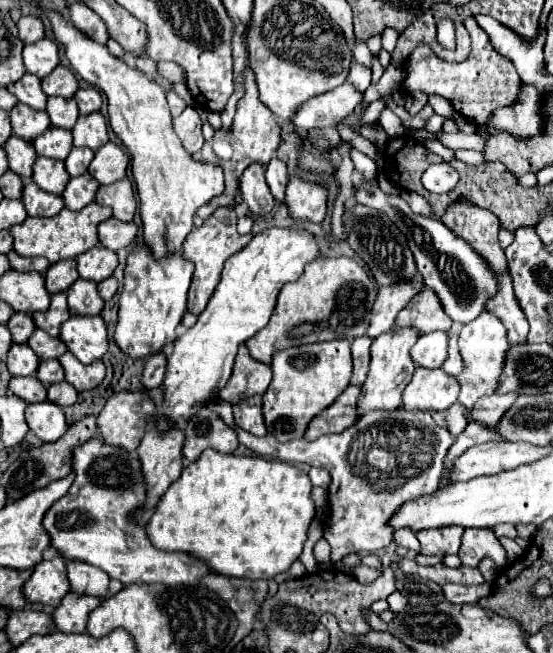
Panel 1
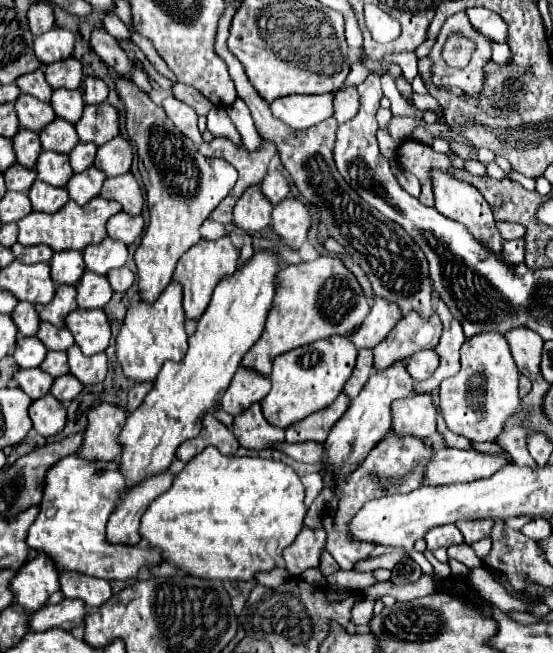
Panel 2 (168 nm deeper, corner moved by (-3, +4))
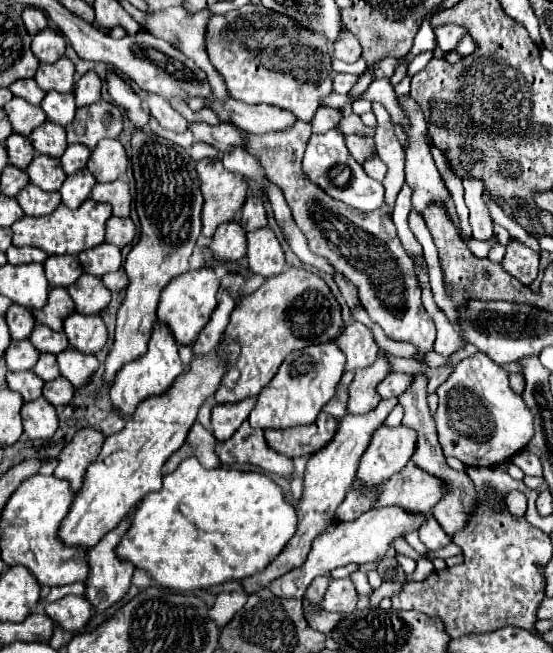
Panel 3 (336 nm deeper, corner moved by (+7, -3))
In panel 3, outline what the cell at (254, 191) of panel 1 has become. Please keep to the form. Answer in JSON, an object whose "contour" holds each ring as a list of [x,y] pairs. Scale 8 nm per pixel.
{"contour":[[[238,221],[222,223],[222,227],[216,229],[210,249],[216,257],[226,261],[238,261],[246,255],[246,231],[238,227]]]}

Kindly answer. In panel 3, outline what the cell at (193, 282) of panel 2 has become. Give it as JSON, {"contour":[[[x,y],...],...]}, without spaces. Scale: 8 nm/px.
{"contour":[[[200,267],[194,271],[186,271],[178,275],[178,279],[172,279],[160,295],[160,305],[158,305],[158,319],[166,323],[174,335],[174,339],[180,345],[194,343],[202,327],[208,323],[214,307],[216,307],[216,295],[220,289],[220,281],[214,273],[212,267]]]}

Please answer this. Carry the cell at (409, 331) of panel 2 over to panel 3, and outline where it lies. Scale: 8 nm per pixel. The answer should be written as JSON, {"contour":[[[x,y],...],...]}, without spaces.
{"contour":[[[380,351],[378,353],[378,359],[370,365],[370,367],[364,367],[362,371],[356,371],[354,375],[354,381],[350,383],[350,399],[348,399],[348,413],[366,413],[370,409],[374,409],[380,401],[380,395],[376,393],[376,385],[390,373],[390,363],[388,363],[388,353],[386,351]]]}

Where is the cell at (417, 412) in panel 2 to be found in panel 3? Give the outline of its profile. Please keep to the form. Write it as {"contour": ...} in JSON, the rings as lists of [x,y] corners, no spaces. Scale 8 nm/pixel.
{"contour":[[[404,425],[378,427],[372,435],[370,447],[362,455],[356,481],[366,487],[382,485],[410,461],[416,439],[414,431]]]}

